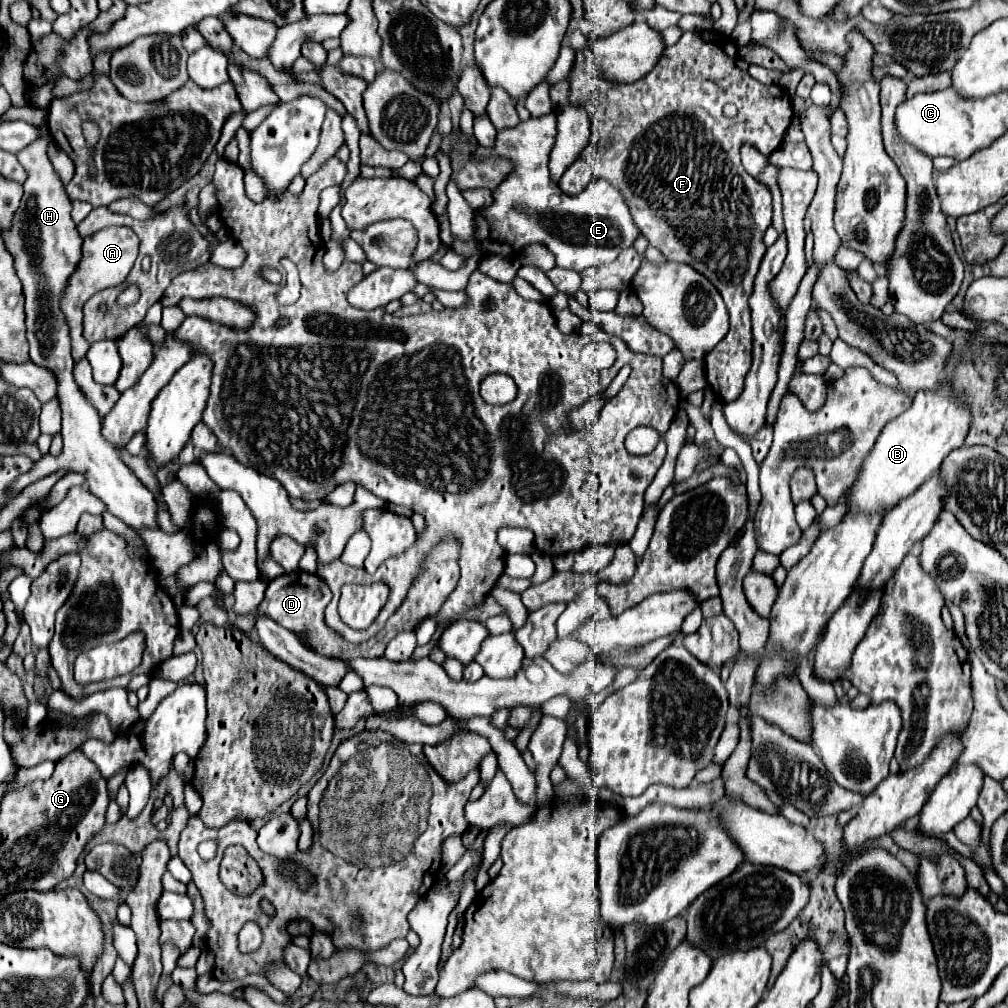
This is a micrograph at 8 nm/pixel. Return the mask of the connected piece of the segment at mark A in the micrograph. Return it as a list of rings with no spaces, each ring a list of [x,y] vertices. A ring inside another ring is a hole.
[[[106,227],[90,237],[84,239],[82,243],[82,259],[76,265],[74,273],[68,277],[64,295],[60,297],[60,311],[66,317],[66,325],[70,327],[70,339],[72,339],[72,359],[78,363],[84,359],[88,351],[88,343],[82,337],[82,307],[84,303],[98,291],[108,289],[108,287],[118,287],[126,281],[136,257],[138,257],[138,239],[130,227]]]

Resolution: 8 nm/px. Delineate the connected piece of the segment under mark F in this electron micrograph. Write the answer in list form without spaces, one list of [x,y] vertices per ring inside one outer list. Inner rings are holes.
[[[688,31],[680,37],[680,41],[672,47],[666,47],[664,49],[664,55],[660,57],[660,63],[656,63],[656,67],[644,75],[642,79],[634,81],[634,83],[612,83],[608,79],[604,79],[598,71],[596,71],[596,63],[594,63],[594,55],[590,49],[580,49],[576,51],[576,63],[568,75],[570,79],[570,103],[580,103],[584,105],[586,111],[590,111],[590,119],[592,119],[592,135],[590,135],[590,143],[586,145],[584,153],[580,155],[580,161],[582,165],[572,165],[568,167],[560,181],[558,181],[558,187],[566,193],[566,195],[576,195],[580,193],[592,179],[606,179],[610,181],[626,199],[626,205],[630,209],[630,215],[636,223],[636,227],[640,229],[640,233],[650,241],[652,247],[660,249],[668,261],[678,261],[678,263],[688,263],[690,267],[694,267],[696,271],[704,273],[712,283],[714,287],[720,291],[726,307],[728,307],[728,313],[730,313],[730,331],[728,335],[706,355],[706,379],[712,387],[712,391],[722,399],[722,401],[734,401],[740,397],[742,389],[744,389],[744,377],[750,369],[750,307],[748,307],[748,299],[754,291],[754,277],[758,273],[758,267],[760,267],[760,261],[764,257],[764,251],[766,251],[766,245],[762,243],[762,237],[764,237],[764,231],[770,227],[772,223],[772,193],[768,189],[768,185],[756,181],[752,175],[748,175],[740,163],[740,147],[742,145],[752,145],[756,147],[763,155],[769,156],[773,153],[774,149],[780,146],[780,141],[784,139],[784,133],[790,125],[790,119],[792,119],[792,105],[790,105],[790,97],[786,95],[784,89],[780,89],[778,85],[764,85],[760,81],[756,81],[748,71],[742,71],[736,67],[736,61],[738,61],[738,47],[734,45],[734,41],[718,31]],[[724,105],[736,105],[738,113],[736,117],[728,119],[724,115]]]

